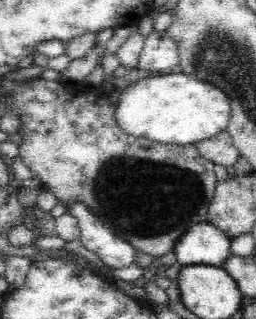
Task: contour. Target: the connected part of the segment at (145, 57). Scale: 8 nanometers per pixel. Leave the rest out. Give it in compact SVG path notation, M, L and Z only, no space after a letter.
M152 31L145 36L145 43L138 58L140 70L148 70L158 75L178 67L176 43L166 32Z

